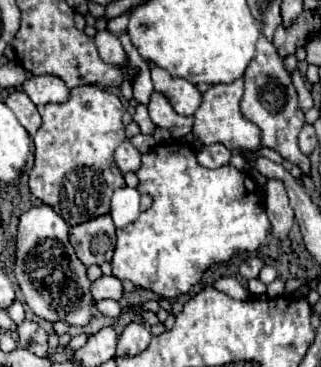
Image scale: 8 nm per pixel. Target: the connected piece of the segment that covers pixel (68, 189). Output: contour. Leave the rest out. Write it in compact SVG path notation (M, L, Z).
M94 84L76 86L70 92L70 100L64 104L44 104L38 106L38 112L42 116L42 126L38 128L34 136L34 166L30 170L28 186L30 192L40 198L44 204L52 206L56 214L64 218L68 226L76 226L82 222L88 222L96 216L110 212L110 198L116 188L124 188L124 174L120 168L116 168L114 162L114 150L126 140L124 136L124 124L122 124L122 112L124 106L118 96L100 90Z

